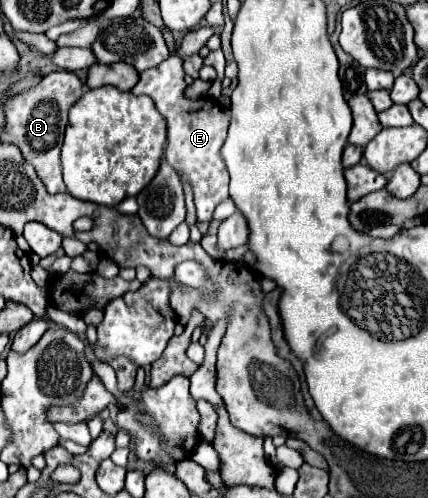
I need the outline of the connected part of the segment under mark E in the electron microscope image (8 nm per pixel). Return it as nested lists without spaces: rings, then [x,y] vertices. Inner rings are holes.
[[[169,56],[155,68],[149,68],[139,74],[139,82],[131,90],[133,94],[147,94],[155,100],[157,110],[167,118],[169,124],[169,144],[165,150],[165,160],[185,176],[193,188],[197,220],[211,222],[215,206],[227,196],[229,174],[219,156],[219,150],[227,138],[229,128],[229,112],[213,98],[203,96],[197,100],[189,100],[185,96],[185,72],[179,56]]]

